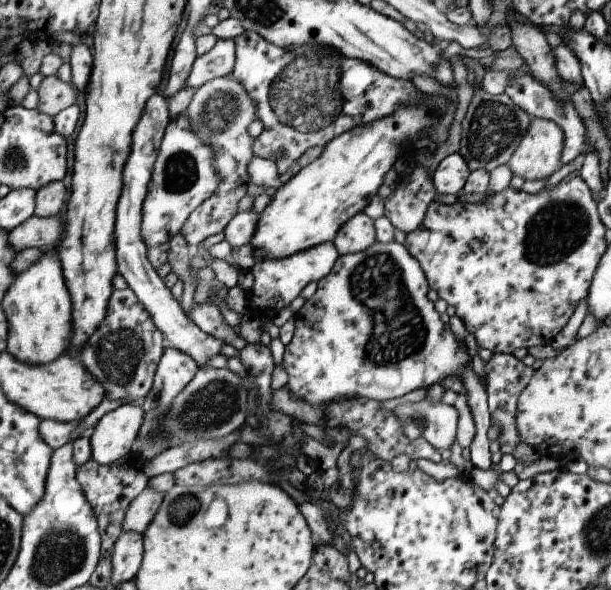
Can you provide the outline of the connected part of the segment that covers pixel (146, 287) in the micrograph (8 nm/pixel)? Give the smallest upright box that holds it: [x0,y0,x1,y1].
[114,93,224,367]

